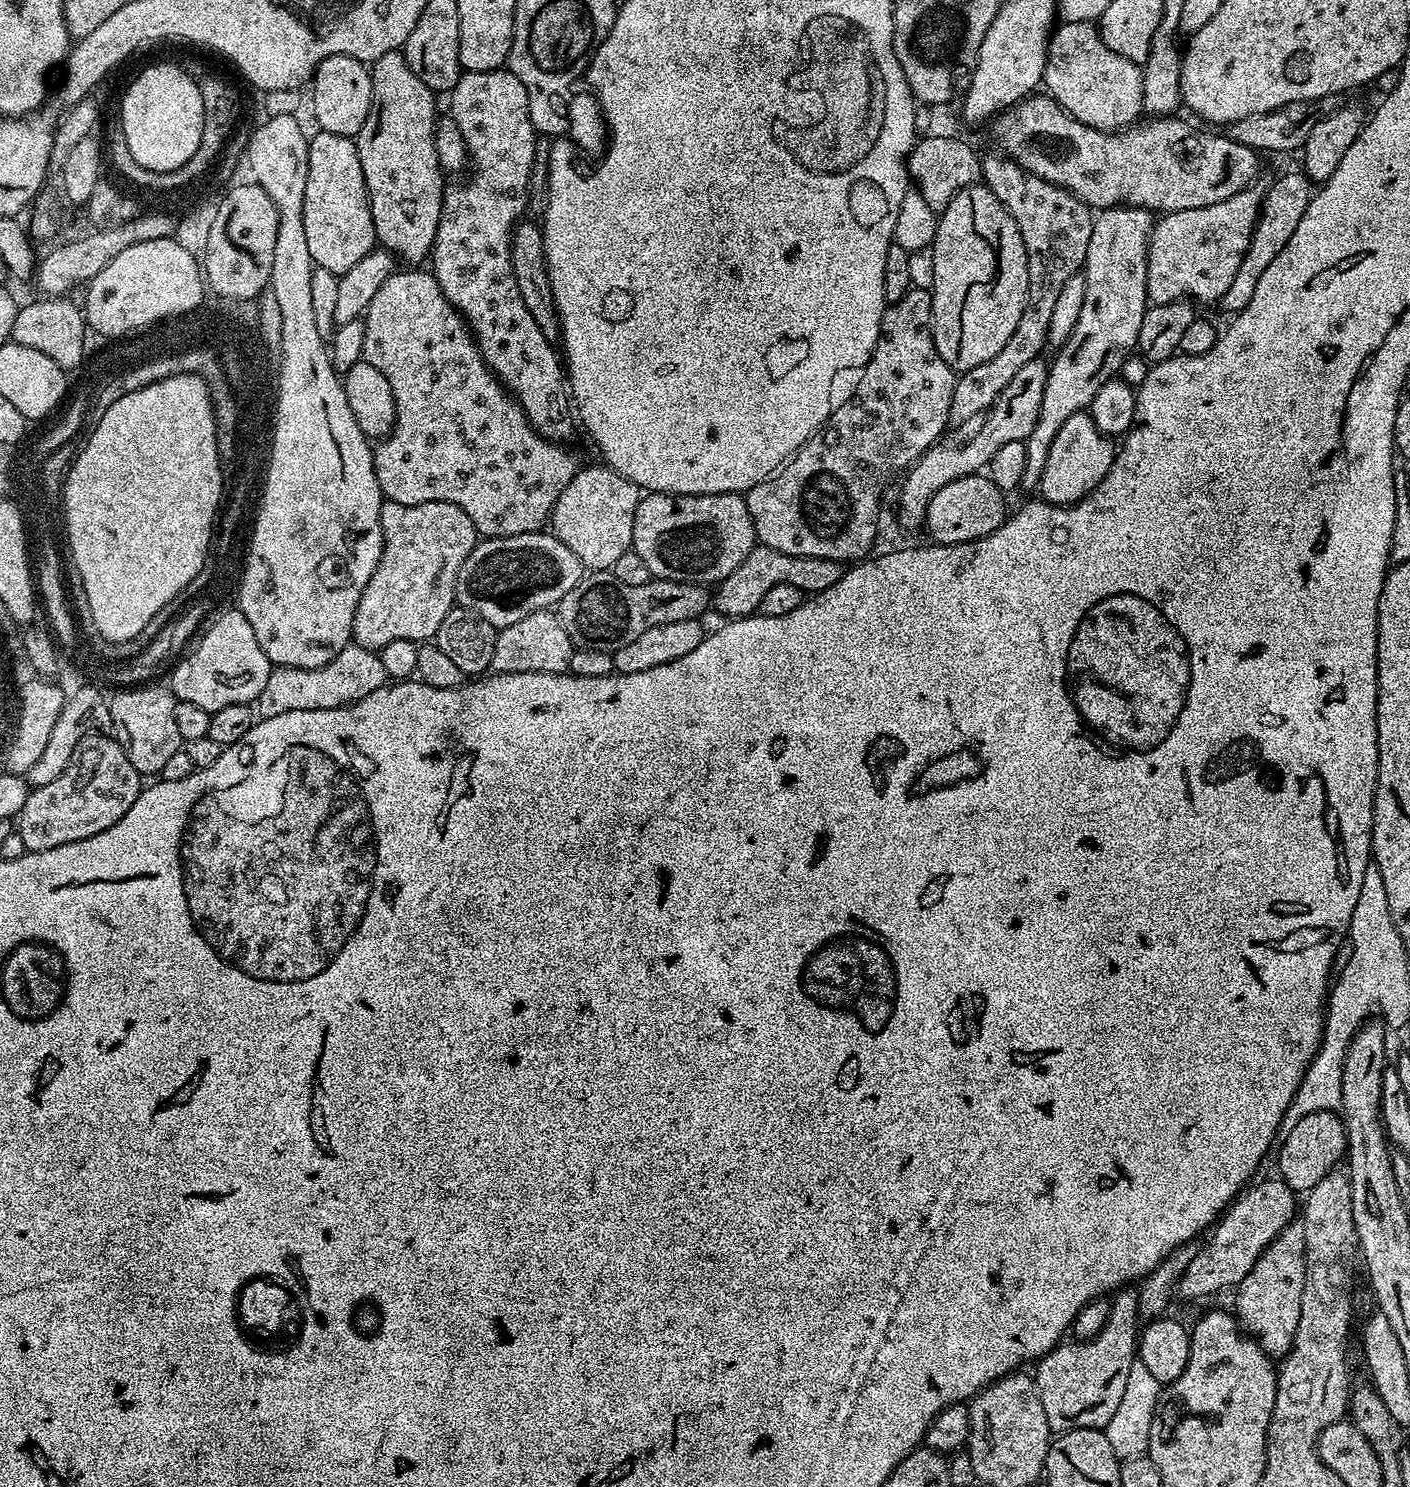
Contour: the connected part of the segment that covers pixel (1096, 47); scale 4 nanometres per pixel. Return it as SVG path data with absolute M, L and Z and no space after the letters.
M1090 20L1064 22L1051 33L1042 84L1069 116L1099 132L1112 134L1121 126L1131 125L1137 119L1136 111L1142 108L1141 65L1114 54L1102 42L1099 27Z

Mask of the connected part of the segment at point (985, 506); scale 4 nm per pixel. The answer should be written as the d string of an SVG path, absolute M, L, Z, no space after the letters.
M977 474L974 476L963 476L954 482L946 482L934 498L926 506L923 527L928 528L928 532L933 541L938 544L961 544L982 538L1004 523L1006 511L1004 512L1005 493L992 481L987 474Z

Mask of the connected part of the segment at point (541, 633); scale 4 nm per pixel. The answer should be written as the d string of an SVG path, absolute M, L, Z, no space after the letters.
M543 608L526 614L526 618L497 631L491 671L506 674L566 672L573 651L572 639L570 634L566 634L566 626L562 626L559 615L555 611Z

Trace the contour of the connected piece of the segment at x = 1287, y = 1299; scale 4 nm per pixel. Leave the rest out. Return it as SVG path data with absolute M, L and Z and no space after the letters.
M1293 1222L1270 1242L1266 1251L1254 1262L1254 1270L1242 1278L1242 1282L1236 1285L1236 1308L1234 1315L1243 1331L1251 1336L1259 1344L1263 1352L1267 1352L1273 1358L1283 1358L1292 1349L1294 1342L1294 1330L1298 1330L1298 1313L1302 1311L1302 1286L1306 1282L1306 1234L1303 1223Z

